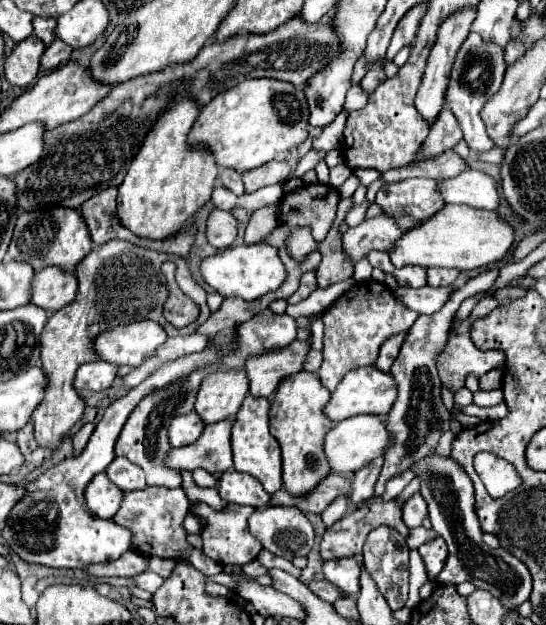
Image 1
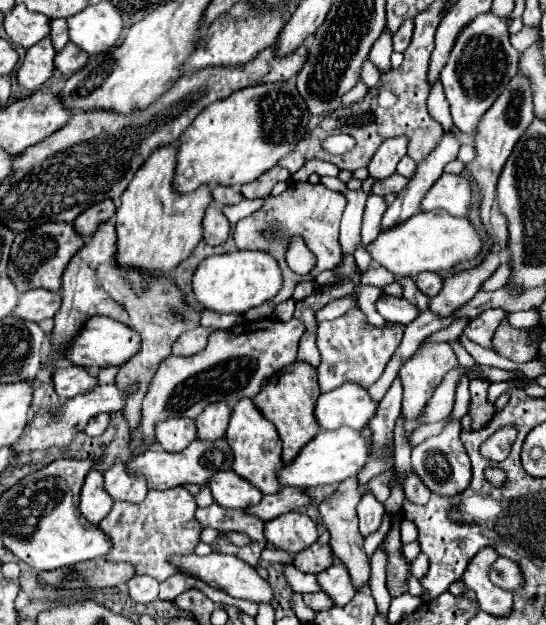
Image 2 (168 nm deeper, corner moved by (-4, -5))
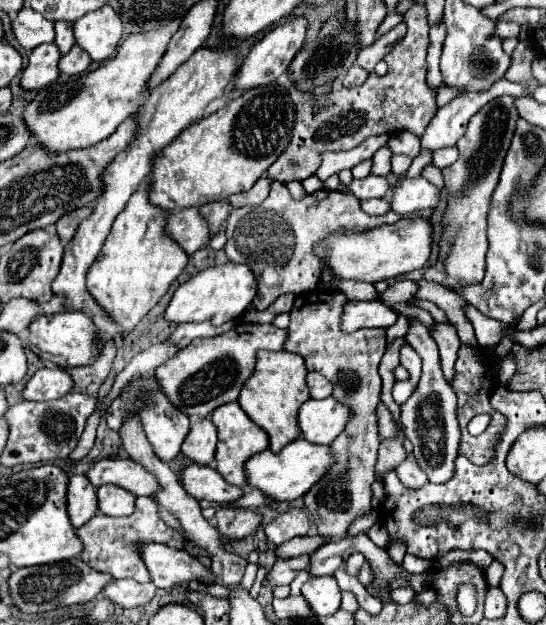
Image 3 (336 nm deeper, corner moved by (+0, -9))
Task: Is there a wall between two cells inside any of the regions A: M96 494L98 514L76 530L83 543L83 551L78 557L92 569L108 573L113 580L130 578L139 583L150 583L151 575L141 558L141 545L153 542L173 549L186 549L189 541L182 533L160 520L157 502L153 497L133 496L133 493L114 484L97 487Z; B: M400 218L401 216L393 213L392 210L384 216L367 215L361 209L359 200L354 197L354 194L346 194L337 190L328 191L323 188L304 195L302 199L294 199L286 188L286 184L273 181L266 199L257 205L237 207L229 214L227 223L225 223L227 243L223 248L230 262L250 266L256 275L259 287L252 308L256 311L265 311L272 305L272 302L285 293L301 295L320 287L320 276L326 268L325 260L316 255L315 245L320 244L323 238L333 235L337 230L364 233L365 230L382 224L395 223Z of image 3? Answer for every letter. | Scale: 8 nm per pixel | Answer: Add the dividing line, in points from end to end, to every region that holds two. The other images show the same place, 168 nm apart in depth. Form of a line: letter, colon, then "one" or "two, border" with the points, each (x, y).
A: two, border (137, 496), (134, 501), (134, 508), (129, 514), (112, 516), (98, 512)
B: one

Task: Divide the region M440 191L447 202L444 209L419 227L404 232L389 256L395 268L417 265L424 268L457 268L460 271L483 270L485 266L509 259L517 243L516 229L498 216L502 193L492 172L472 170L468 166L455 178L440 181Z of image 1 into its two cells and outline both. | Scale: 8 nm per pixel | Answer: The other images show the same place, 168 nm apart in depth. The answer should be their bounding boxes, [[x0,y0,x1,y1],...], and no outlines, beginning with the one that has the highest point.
[[440,165,502,211],[389,204,517,271]]

